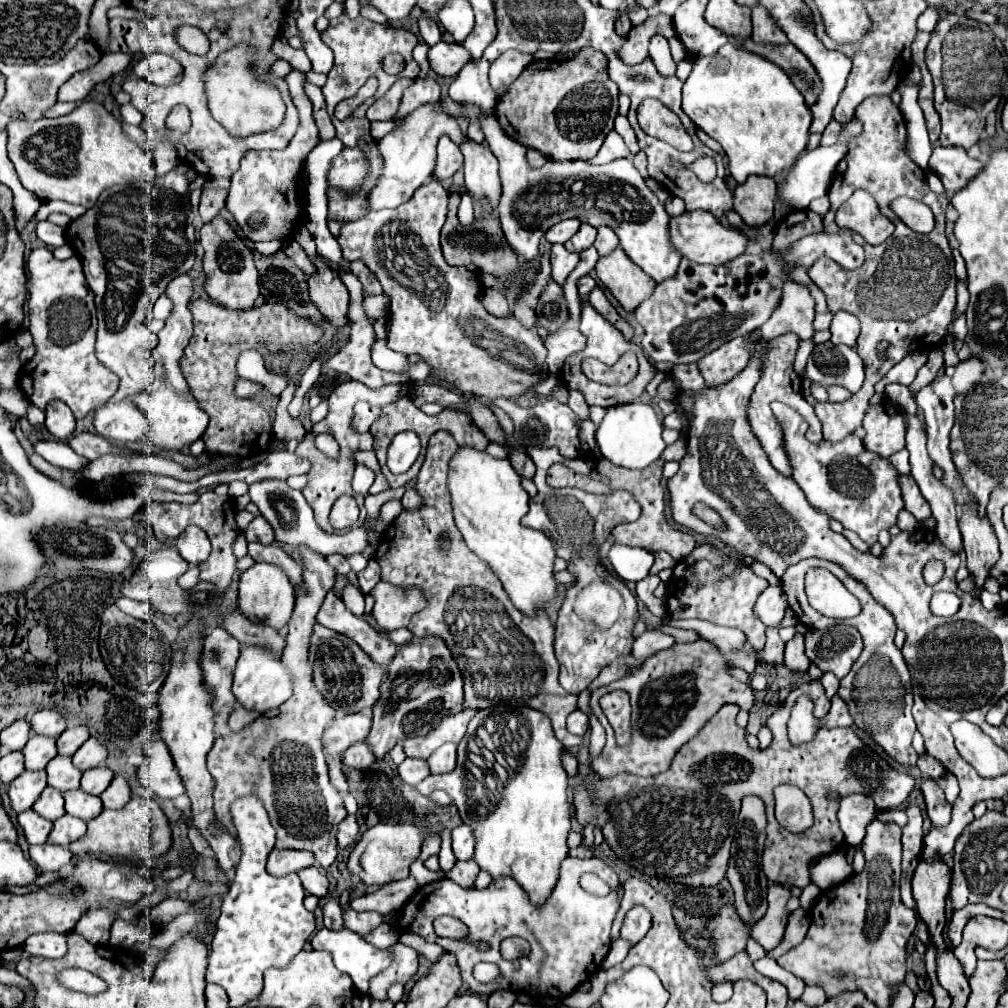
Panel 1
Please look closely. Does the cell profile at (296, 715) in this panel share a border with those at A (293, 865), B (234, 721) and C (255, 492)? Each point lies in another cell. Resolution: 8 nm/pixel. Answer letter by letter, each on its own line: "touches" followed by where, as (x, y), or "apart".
A: touches (300, 849)
B: touches (245, 725)
C: touches (312, 550)

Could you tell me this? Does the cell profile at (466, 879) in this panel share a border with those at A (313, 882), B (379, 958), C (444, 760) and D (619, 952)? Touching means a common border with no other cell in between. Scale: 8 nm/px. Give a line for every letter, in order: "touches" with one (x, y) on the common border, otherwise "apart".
A: apart
B: apart
C: apart
D: apart

